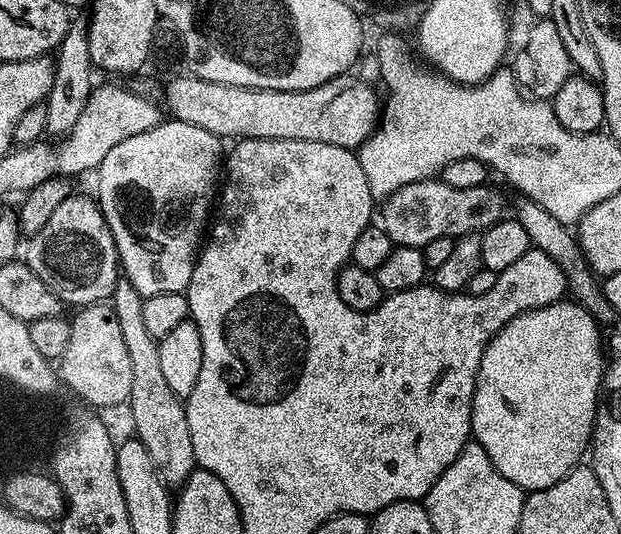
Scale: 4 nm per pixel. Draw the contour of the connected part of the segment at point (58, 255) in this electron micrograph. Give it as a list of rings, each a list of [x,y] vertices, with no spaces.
[[[70,193],[28,242],[29,247],[23,250],[25,265],[61,298],[62,303],[69,305],[70,302],[73,308],[80,308],[112,299],[119,277],[117,245],[100,206],[92,197]]]

